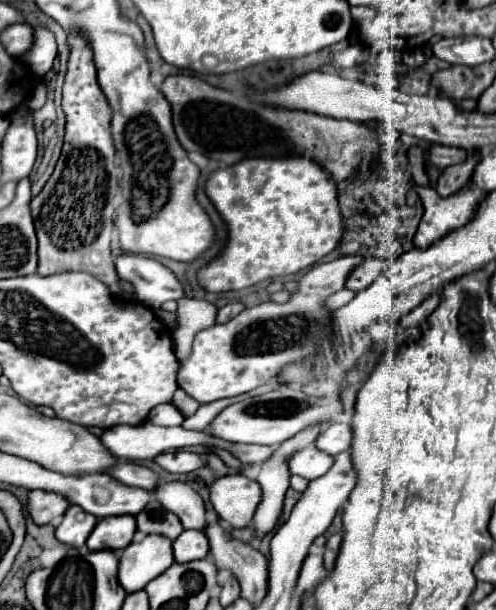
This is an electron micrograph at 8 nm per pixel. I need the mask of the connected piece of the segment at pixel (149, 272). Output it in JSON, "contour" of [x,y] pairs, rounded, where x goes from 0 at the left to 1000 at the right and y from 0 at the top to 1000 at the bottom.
{"contour":[[[248,415],[232,425],[232,441],[248,461],[260,461],[272,470],[276,490],[313,510],[333,493],[357,493],[369,487],[365,464],[333,434],[313,425]]]}

